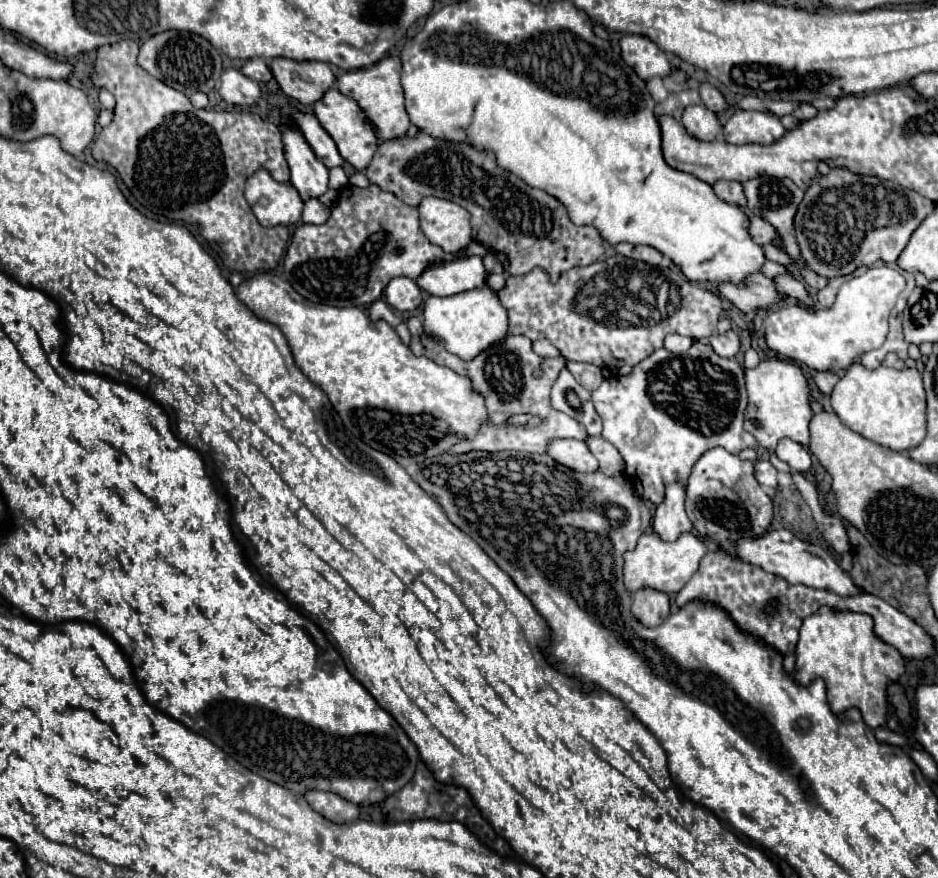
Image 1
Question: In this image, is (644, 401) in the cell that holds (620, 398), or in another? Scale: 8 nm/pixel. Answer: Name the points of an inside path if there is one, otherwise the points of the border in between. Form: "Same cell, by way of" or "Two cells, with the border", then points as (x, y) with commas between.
Same cell, by way of (632, 395)

